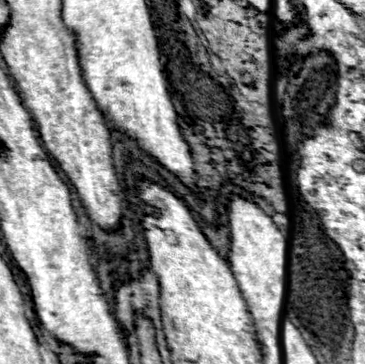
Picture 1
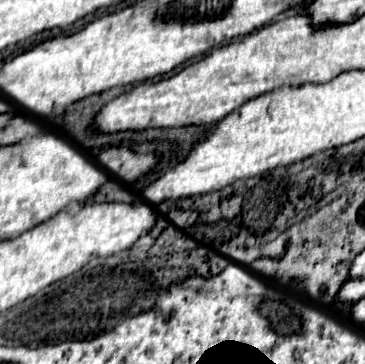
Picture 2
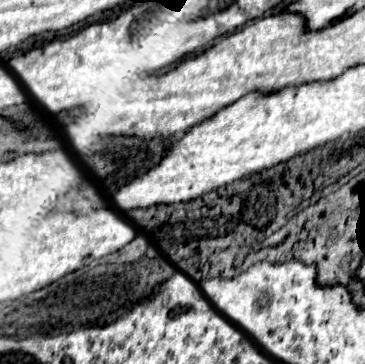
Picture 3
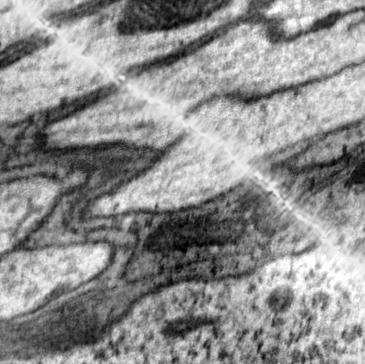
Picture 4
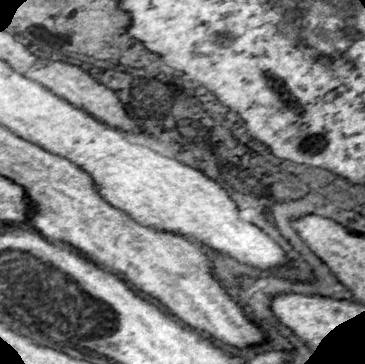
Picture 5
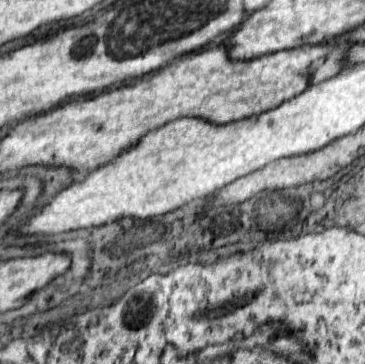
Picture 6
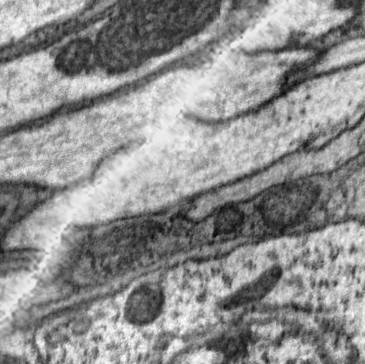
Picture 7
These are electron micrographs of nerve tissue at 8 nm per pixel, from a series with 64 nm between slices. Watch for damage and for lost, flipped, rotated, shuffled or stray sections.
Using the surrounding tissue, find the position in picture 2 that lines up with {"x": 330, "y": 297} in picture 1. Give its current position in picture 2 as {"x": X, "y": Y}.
{"x": 67, "y": 324}

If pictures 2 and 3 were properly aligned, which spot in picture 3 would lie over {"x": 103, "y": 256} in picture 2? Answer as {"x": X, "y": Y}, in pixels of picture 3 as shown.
{"x": 111, "y": 251}

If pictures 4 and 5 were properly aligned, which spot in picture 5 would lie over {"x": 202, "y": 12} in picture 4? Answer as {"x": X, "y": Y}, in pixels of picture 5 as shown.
{"x": 36, "y": 262}

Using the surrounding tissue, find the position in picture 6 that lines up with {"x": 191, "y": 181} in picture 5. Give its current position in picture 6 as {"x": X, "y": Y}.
{"x": 183, "y": 191}

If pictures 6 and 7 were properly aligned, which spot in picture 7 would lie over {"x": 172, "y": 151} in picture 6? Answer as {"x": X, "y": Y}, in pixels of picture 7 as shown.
{"x": 173, "y": 143}

